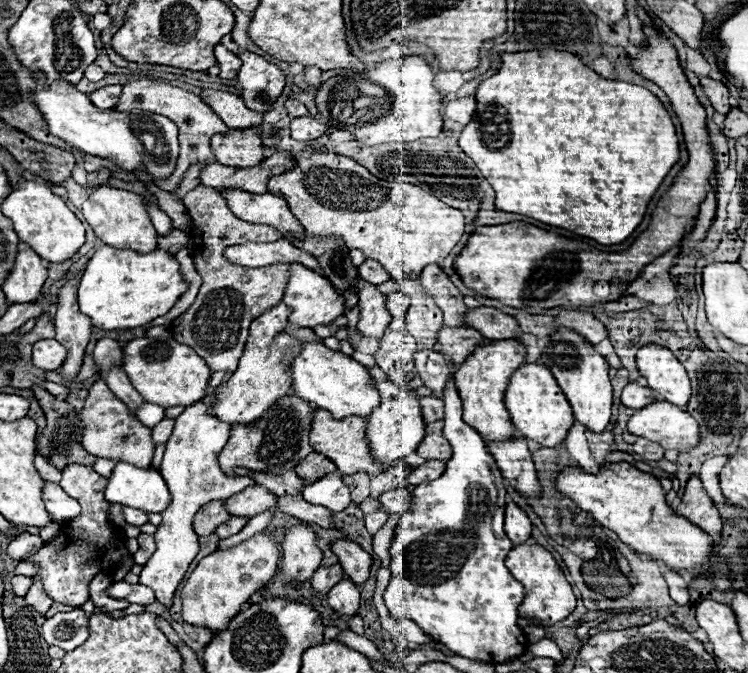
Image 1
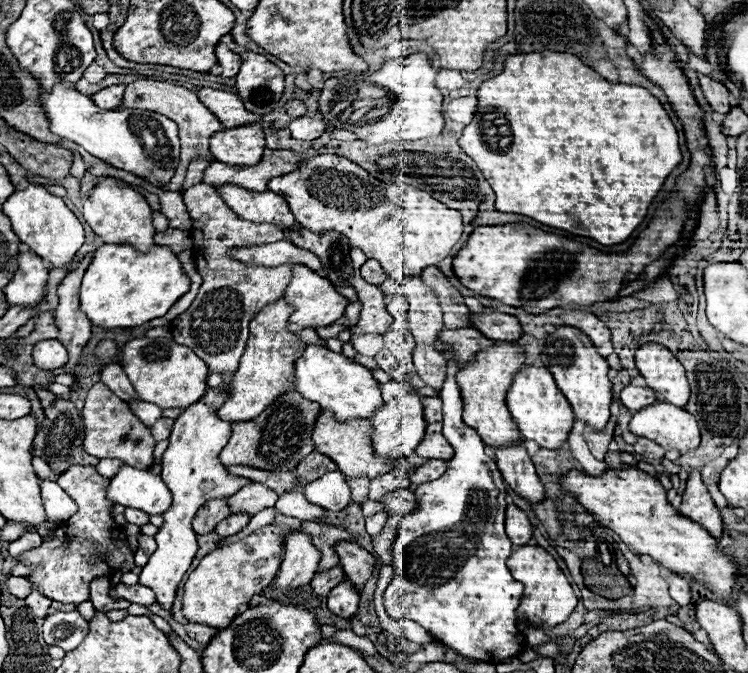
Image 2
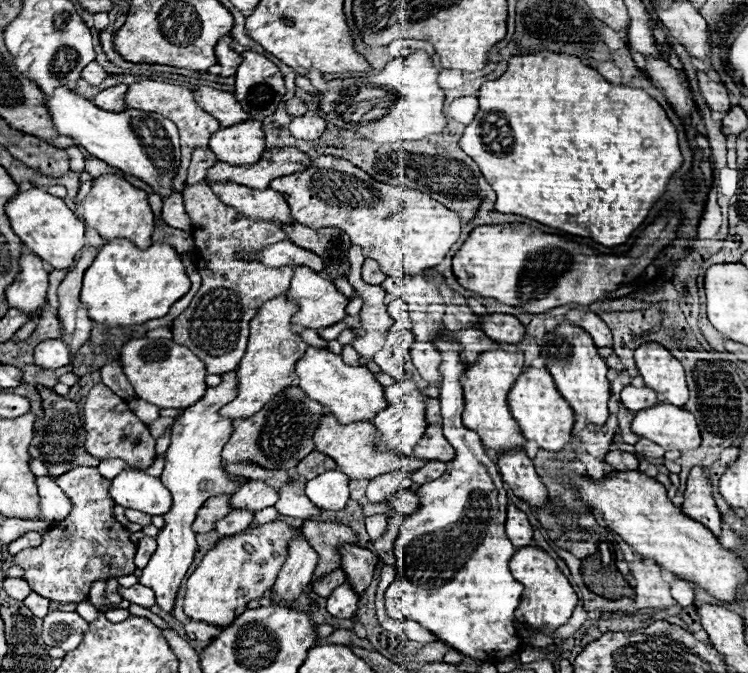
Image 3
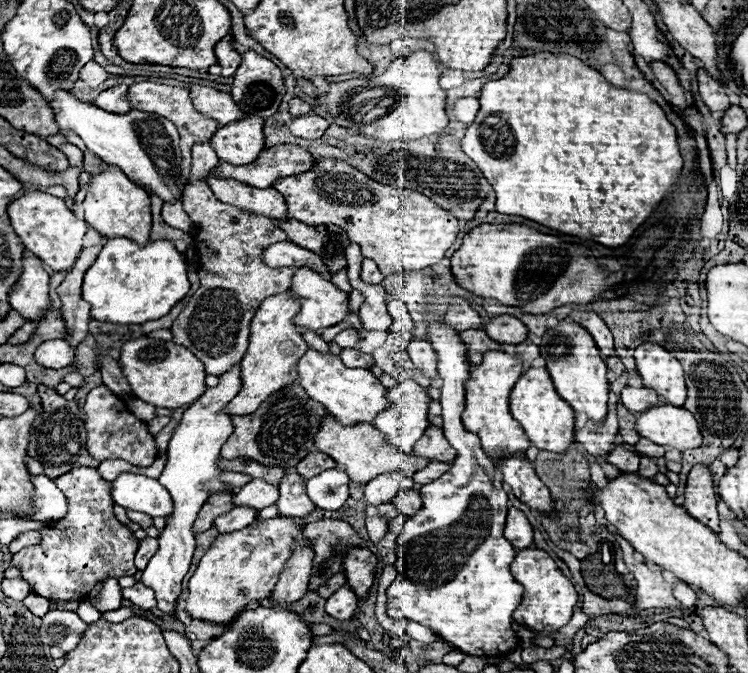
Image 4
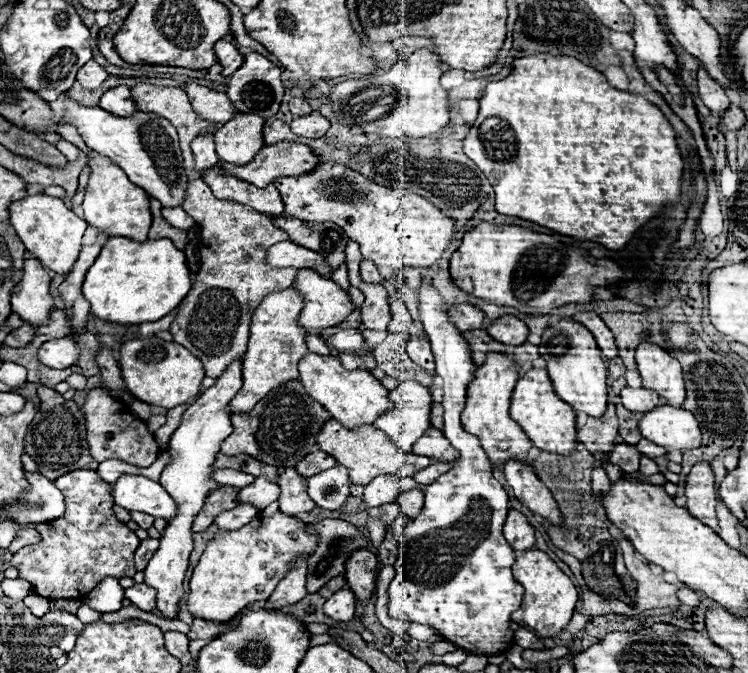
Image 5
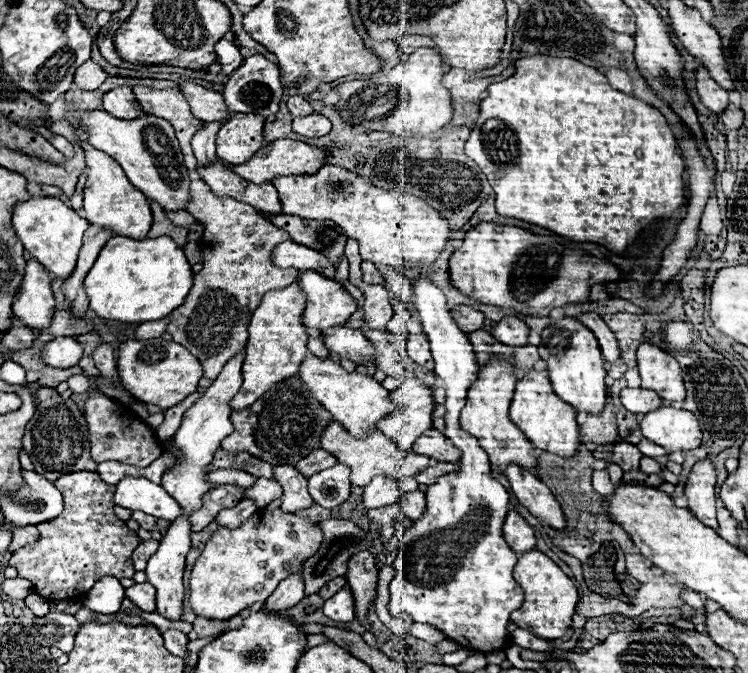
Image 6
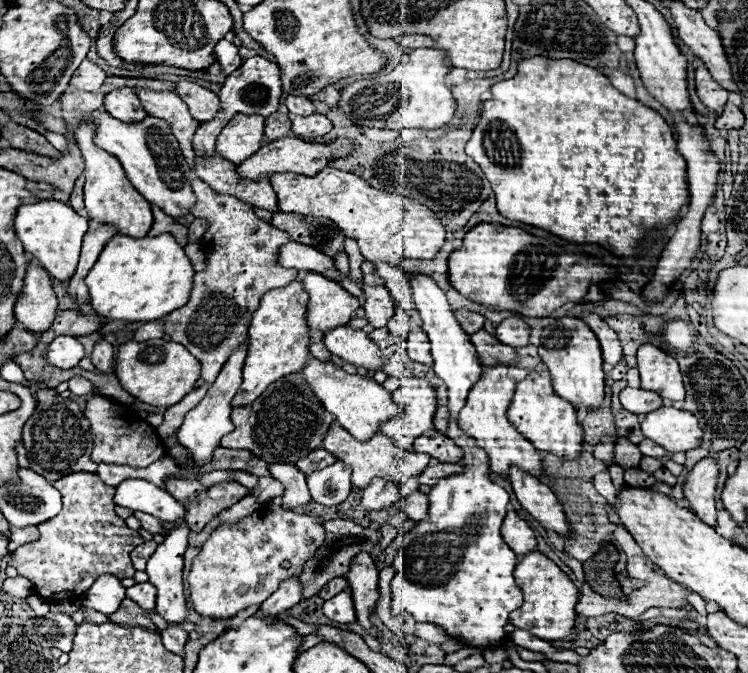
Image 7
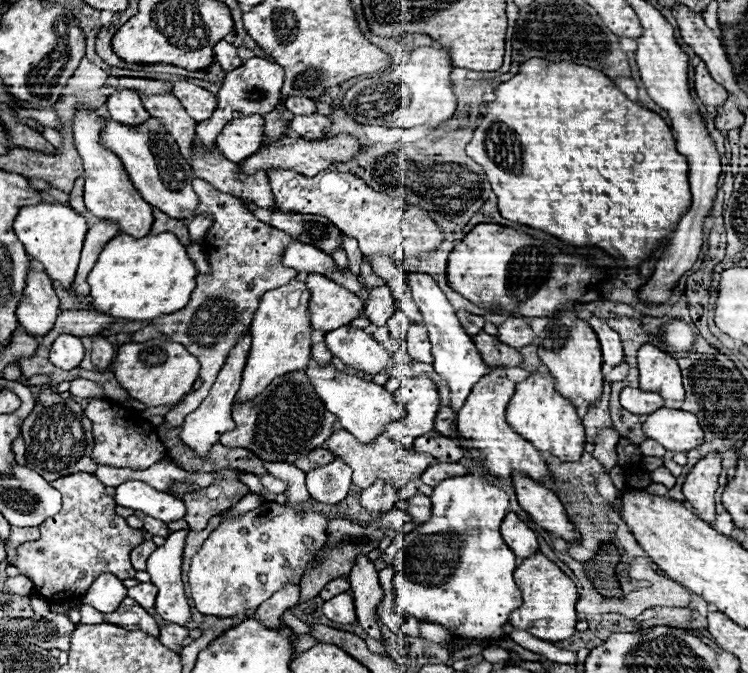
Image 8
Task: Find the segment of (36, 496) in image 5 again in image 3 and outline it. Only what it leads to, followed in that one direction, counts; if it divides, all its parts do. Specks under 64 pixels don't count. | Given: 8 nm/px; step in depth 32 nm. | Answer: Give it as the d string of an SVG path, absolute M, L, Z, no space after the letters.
M38 478L38 494L44 520L60 522L72 512L70 498L60 490L60 486L52 478Z

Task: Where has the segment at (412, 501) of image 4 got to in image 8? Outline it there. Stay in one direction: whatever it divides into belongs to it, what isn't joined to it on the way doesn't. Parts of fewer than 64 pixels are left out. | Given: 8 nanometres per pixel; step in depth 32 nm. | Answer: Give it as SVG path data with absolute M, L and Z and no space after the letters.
M416 492L412 498L408 498L408 514L416 522L424 522L430 516L430 498Z

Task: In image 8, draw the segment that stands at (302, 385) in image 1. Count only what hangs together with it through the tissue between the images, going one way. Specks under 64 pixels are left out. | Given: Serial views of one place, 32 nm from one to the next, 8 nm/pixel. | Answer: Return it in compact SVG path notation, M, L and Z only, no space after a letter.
M310 360L308 368L304 372L306 372L310 384L314 386L318 398L328 408L328 412L332 412L338 418L338 424L344 430L348 430L362 444L368 444L376 436L384 434L384 424L390 424L392 420L398 420L404 414L404 406L396 404L396 400L392 400L392 394L388 390L384 390L384 386L378 386L378 384L366 382L358 376L340 372L332 364L322 366L322 364Z

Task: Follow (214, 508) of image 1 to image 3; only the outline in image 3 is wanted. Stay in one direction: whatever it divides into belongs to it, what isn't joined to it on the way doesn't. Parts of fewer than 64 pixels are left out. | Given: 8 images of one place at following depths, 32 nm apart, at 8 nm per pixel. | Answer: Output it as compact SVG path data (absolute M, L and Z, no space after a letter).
M230 496L208 498L206 504L196 514L196 520L192 524L194 532L206 534L206 532L214 530L214 524L232 512L232 508L228 508L228 500L230 500Z

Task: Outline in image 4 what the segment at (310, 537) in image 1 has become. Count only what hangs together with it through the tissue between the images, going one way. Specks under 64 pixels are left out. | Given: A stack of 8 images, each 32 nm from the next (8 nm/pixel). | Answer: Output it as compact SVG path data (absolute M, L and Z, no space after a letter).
M296 544L290 560L286 562L272 590L272 596L270 596L272 606L296 602L306 594L310 572L312 572L312 562L314 562L314 550L304 544Z

